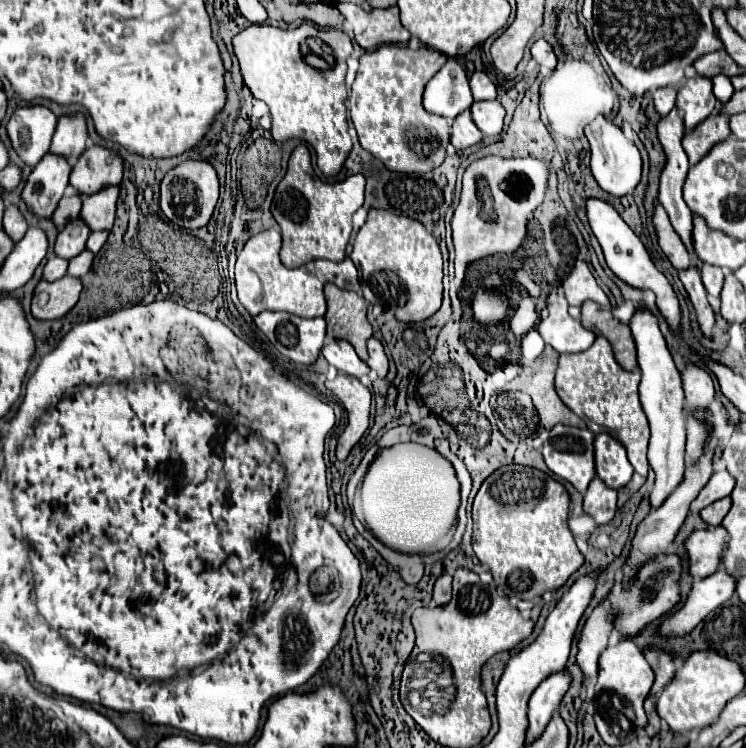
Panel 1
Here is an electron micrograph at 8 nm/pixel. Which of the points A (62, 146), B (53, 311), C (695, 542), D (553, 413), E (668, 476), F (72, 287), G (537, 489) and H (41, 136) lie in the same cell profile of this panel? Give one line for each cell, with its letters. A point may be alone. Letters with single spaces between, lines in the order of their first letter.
A
B F
C
D
E
G
H

